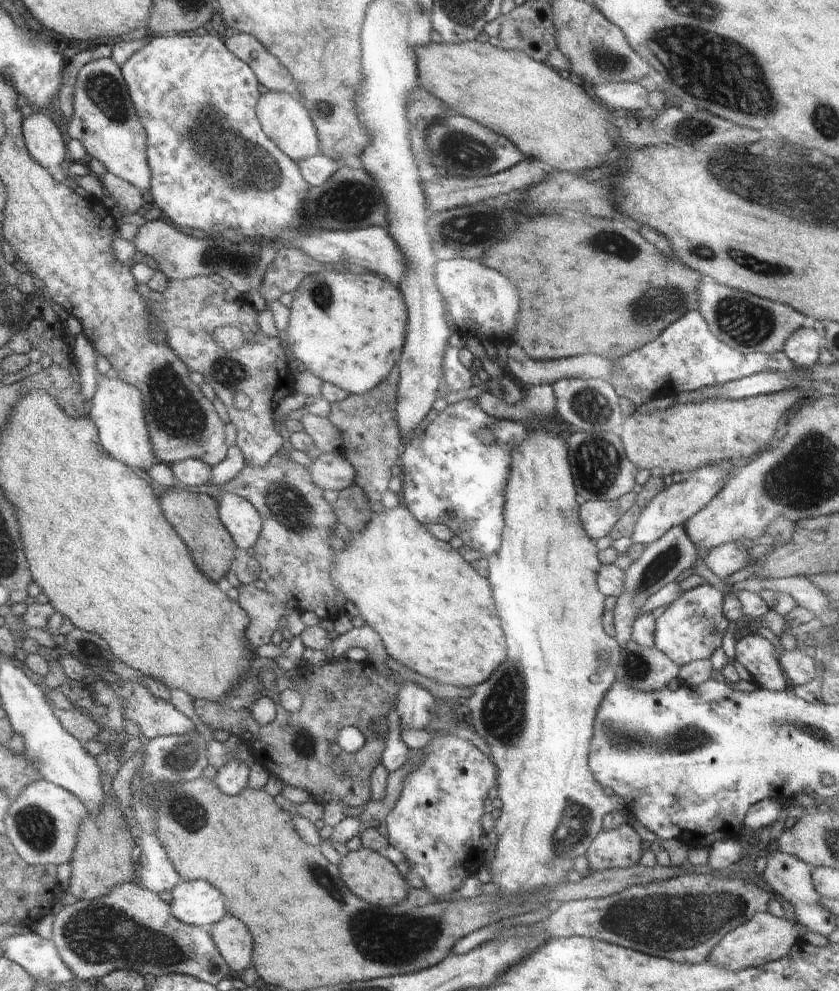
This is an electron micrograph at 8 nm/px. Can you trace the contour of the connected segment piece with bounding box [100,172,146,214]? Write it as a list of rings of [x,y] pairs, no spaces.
[[[110,172],[101,176],[100,179],[106,187],[108,200],[122,206],[128,214],[142,212],[146,208],[142,199],[143,193],[138,188],[134,188],[130,182],[126,182]]]

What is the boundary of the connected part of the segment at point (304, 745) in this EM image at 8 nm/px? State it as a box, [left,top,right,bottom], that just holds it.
[193,656,402,807]

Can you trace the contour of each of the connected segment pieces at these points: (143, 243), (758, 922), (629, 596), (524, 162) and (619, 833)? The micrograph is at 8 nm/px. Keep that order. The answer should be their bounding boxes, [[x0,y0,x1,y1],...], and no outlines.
[[131,219,281,295],[708,912,803,972],[612,525,698,648],[426,158,548,213],[586,822,643,870]]

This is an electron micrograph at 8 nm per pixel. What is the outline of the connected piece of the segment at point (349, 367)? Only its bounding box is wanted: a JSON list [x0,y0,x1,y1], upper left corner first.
[286,270,408,395]

